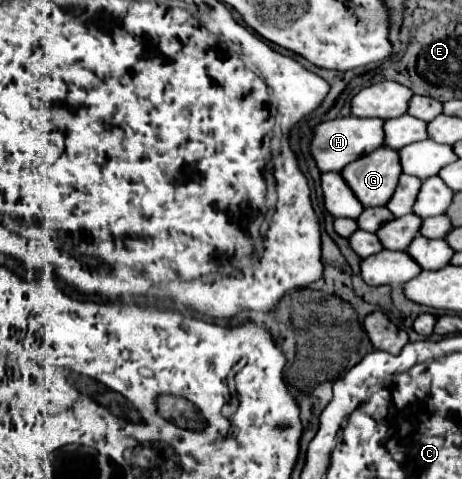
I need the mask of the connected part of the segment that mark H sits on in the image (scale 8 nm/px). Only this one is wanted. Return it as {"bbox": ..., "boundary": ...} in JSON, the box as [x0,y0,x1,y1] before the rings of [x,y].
{"bbox":[309,115,385,173],"boundary":[[[349,115],[315,125],[309,149],[311,149],[311,157],[317,163],[317,169],[321,173],[329,173],[329,171],[341,171],[345,165],[359,159],[361,155],[367,155],[377,147],[383,147],[383,139],[385,139],[383,119],[361,119]]]}

